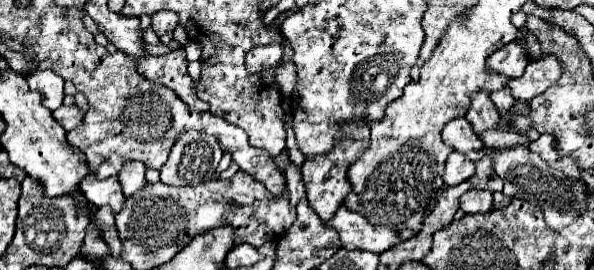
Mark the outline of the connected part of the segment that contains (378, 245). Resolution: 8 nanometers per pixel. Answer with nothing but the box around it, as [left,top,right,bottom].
[326,205,400,253]

